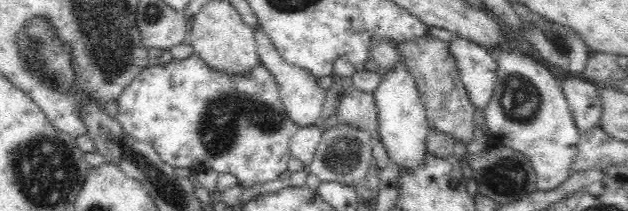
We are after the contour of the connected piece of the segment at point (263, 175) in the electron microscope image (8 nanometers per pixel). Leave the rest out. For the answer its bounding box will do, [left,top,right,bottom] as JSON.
[116,54,299,190]

